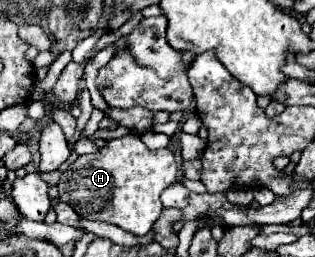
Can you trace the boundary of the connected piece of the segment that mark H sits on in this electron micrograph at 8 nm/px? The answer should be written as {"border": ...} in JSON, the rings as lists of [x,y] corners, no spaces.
{"border":[[[126,134],[118,140],[108,140],[96,154],[78,156],[62,174],[58,190],[60,200],[72,206],[80,218],[110,222],[136,236],[144,236],[162,212],[160,192],[178,180],[180,168],[170,148],[148,150],[138,136]]]}

